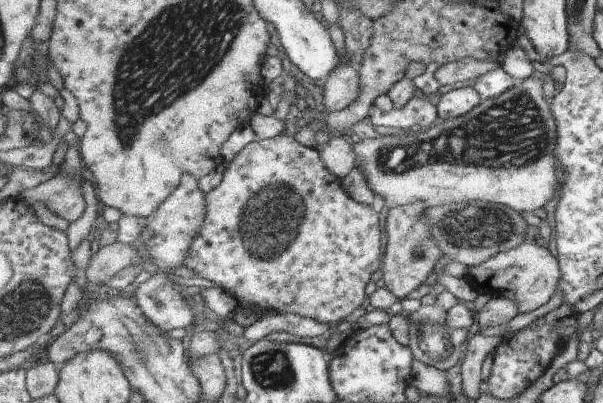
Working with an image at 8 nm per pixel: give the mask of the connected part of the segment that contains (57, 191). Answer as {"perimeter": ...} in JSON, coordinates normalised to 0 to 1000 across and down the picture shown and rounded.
{"perimeter":[[[113,360],[106,402],[95,437],[60,467],[41,471],[33,491],[51,516],[61,504],[73,504],[88,531],[116,553],[131,548],[144,529],[144,494],[131,464],[136,412],[134,372],[126,362]]]}

